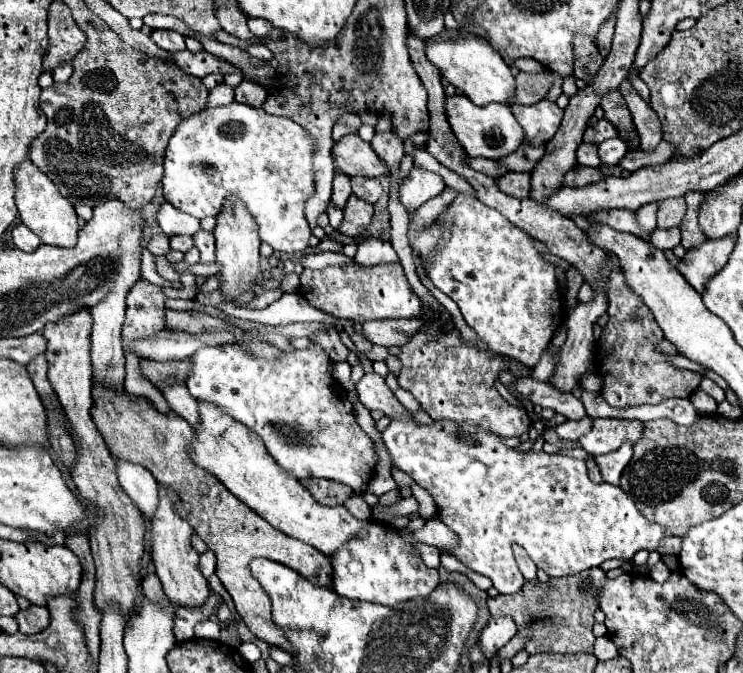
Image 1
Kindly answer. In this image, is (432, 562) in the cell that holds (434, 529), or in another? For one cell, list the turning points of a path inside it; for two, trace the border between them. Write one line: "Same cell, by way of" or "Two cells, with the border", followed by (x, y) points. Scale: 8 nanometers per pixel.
Two cells, with the border (413, 538), (417, 542), (434, 546), (442, 551)

